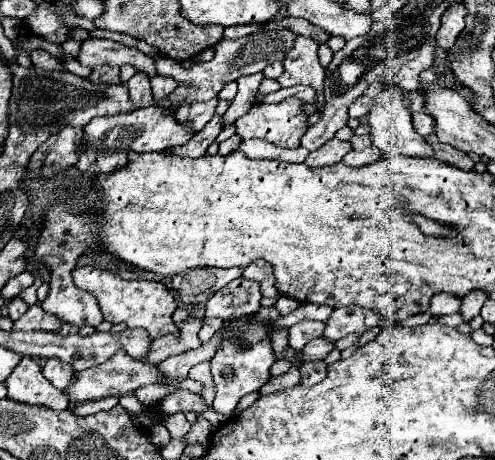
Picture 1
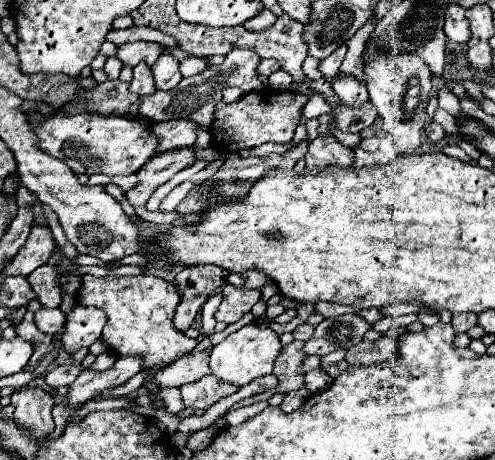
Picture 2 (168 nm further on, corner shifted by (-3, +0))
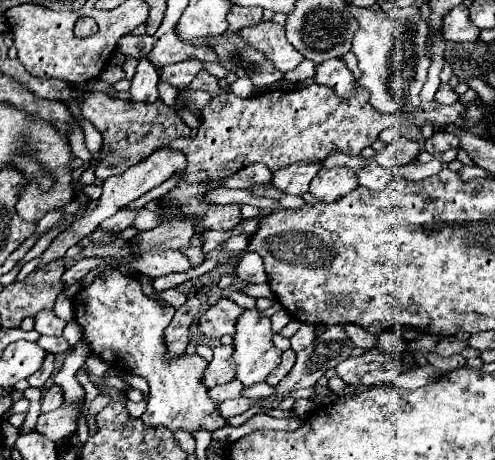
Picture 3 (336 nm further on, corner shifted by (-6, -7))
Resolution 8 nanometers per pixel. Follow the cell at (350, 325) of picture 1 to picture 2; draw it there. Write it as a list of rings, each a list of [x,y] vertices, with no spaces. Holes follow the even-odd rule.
[[[343,314],[335,318],[323,320],[317,328],[315,334],[305,342],[303,352],[309,354],[329,354],[333,350],[341,348],[351,348],[357,342],[363,340],[363,334],[371,328],[367,320],[363,320],[359,314]]]

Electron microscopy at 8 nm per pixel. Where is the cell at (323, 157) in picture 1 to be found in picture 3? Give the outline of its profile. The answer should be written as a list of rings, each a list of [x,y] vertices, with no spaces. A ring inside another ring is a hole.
[[[334,167],[334,169],[322,169],[310,183],[310,193],[322,201],[332,203],[344,195],[348,195],[358,185],[356,173],[346,167]]]

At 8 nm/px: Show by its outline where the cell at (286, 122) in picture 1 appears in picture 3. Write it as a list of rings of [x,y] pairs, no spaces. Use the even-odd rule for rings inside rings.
[[[200,71],[194,81],[186,87],[190,91],[208,91],[212,101],[202,109],[202,125],[194,139],[176,139],[168,143],[168,149],[178,149],[186,155],[186,169],[174,173],[182,175],[178,185],[158,199],[160,205],[160,223],[168,219],[180,217],[196,217],[194,233],[202,235],[206,231],[230,231],[240,225],[242,205],[216,205],[206,201],[206,193],[222,185],[226,177],[236,175],[240,169],[264,163],[270,171],[288,167],[292,163],[314,163],[326,159],[332,151],[342,151],[348,155],[360,155],[364,147],[370,147],[380,131],[392,125],[416,125],[422,127],[432,123],[436,129],[444,129],[446,125],[456,123],[460,117],[462,103],[440,105],[438,101],[422,103],[414,113],[380,113],[372,107],[368,91],[360,85],[354,87],[352,95],[338,97],[332,87],[312,83],[304,89],[284,91],[284,89],[268,89],[260,95],[240,99],[236,95],[228,95],[220,89],[218,79],[208,71]]]

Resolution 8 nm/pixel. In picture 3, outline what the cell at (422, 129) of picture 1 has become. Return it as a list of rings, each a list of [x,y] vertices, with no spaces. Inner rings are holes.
[[[434,131],[434,135],[424,143],[424,149],[434,157],[456,147],[460,147],[460,139],[456,133],[448,133],[448,131]]]

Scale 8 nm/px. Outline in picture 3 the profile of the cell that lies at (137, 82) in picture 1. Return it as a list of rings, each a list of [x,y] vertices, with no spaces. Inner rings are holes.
[[[142,57],[136,67],[136,75],[132,77],[132,87],[130,95],[132,101],[142,101],[142,103],[154,103],[158,99],[158,71],[156,67]]]

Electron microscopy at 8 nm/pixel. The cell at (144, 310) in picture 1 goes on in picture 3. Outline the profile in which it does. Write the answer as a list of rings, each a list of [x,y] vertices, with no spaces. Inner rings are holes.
[[[114,269],[104,271],[104,277],[94,277],[92,285],[86,285],[76,293],[76,301],[80,305],[76,307],[78,311],[74,311],[74,315],[90,349],[116,371],[134,373],[148,381],[150,399],[148,409],[142,415],[144,423],[148,423],[150,427],[162,425],[172,433],[182,429],[190,435],[200,429],[212,433],[228,425],[220,415],[218,405],[208,397],[208,387],[204,387],[202,381],[208,363],[196,353],[180,355],[174,361],[166,363],[162,333],[172,321],[174,309],[146,297],[136,277],[128,277]]]

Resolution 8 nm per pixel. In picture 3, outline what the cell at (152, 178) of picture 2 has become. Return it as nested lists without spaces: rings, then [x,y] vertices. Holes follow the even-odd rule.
[[[132,211],[132,213],[116,213],[108,221],[104,221],[100,227],[104,229],[104,233],[124,231],[124,229],[128,229],[132,225],[132,221],[134,221],[136,215],[138,215],[138,211]]]

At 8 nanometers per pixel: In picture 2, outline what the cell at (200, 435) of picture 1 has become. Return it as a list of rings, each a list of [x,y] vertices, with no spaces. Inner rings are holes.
[[[215,293],[210,297],[211,298],[202,306],[201,310],[201,323],[202,328],[206,329],[205,335],[212,335],[215,333],[213,329],[216,326],[217,321],[214,318],[214,313],[217,311],[217,308],[222,301],[221,293]]]

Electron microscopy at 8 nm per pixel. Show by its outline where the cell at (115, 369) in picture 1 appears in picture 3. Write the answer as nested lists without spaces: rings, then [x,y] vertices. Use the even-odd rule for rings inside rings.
[[[232,345],[214,347],[214,359],[204,371],[204,383],[208,387],[228,383],[228,381],[232,381],[236,377],[236,369],[232,365],[232,353],[234,353]]]

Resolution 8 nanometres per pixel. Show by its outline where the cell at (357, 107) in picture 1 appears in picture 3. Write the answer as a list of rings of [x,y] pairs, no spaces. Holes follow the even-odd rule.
[[[330,59],[330,61],[318,63],[314,81],[320,85],[326,85],[326,87],[332,87],[336,91],[336,95],[340,95],[340,97],[350,95],[356,85],[354,75],[348,71],[348,67],[344,65],[342,59]]]

